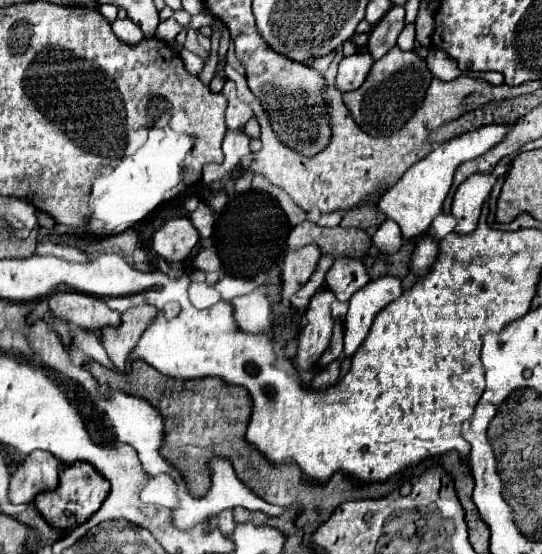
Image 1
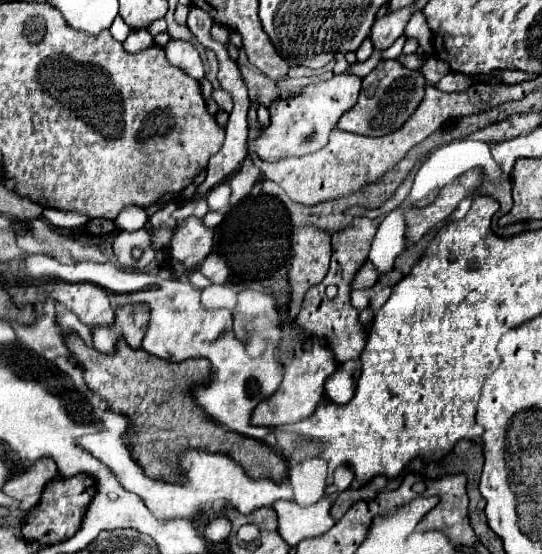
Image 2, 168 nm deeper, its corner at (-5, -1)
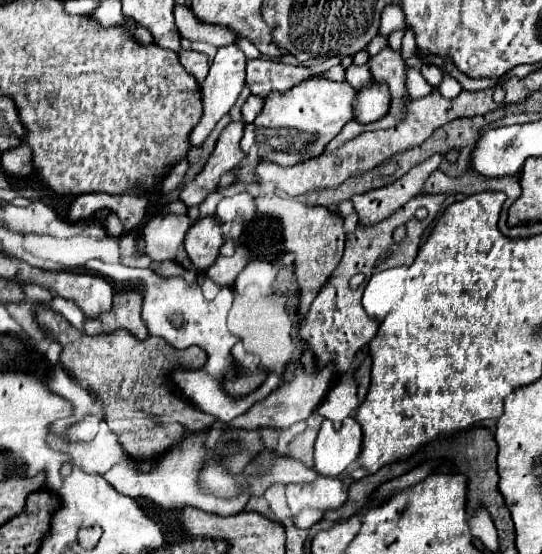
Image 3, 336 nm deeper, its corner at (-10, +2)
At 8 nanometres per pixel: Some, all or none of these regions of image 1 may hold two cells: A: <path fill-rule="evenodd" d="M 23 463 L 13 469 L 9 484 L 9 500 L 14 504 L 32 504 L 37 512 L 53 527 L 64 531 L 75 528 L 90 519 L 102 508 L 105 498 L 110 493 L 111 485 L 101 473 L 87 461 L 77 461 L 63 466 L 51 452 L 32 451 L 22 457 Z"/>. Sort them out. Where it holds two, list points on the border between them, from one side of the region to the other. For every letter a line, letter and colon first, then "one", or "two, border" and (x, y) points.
A: two, border (63, 466), (59, 470), (56, 486), (51, 490), (43, 490), (33, 500), (33, 504)

